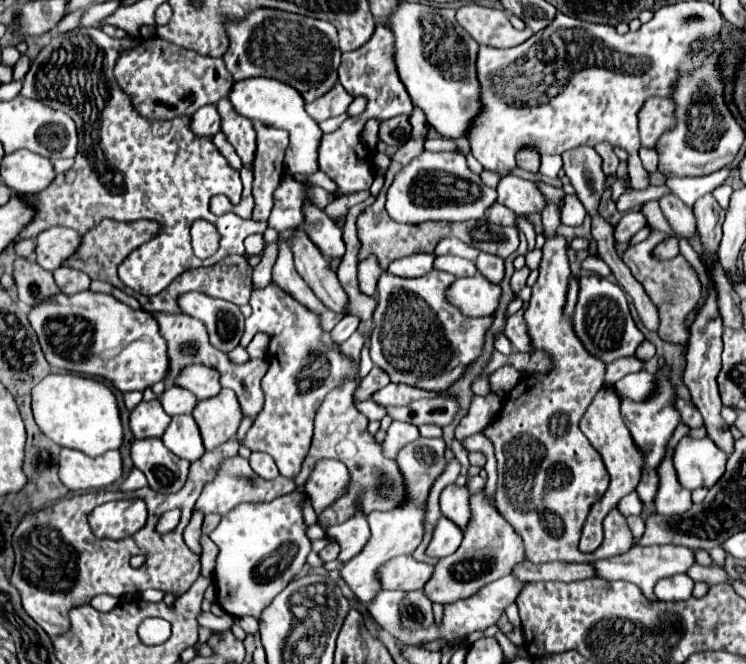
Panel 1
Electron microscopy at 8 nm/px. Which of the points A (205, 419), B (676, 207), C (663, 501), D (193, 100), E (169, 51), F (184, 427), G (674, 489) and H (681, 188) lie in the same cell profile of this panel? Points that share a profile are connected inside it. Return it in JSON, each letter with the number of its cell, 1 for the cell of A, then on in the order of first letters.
{"A":1,"B":2,"C":3,"D":4,"E":4,"F":5,"G":3,"H":6}

